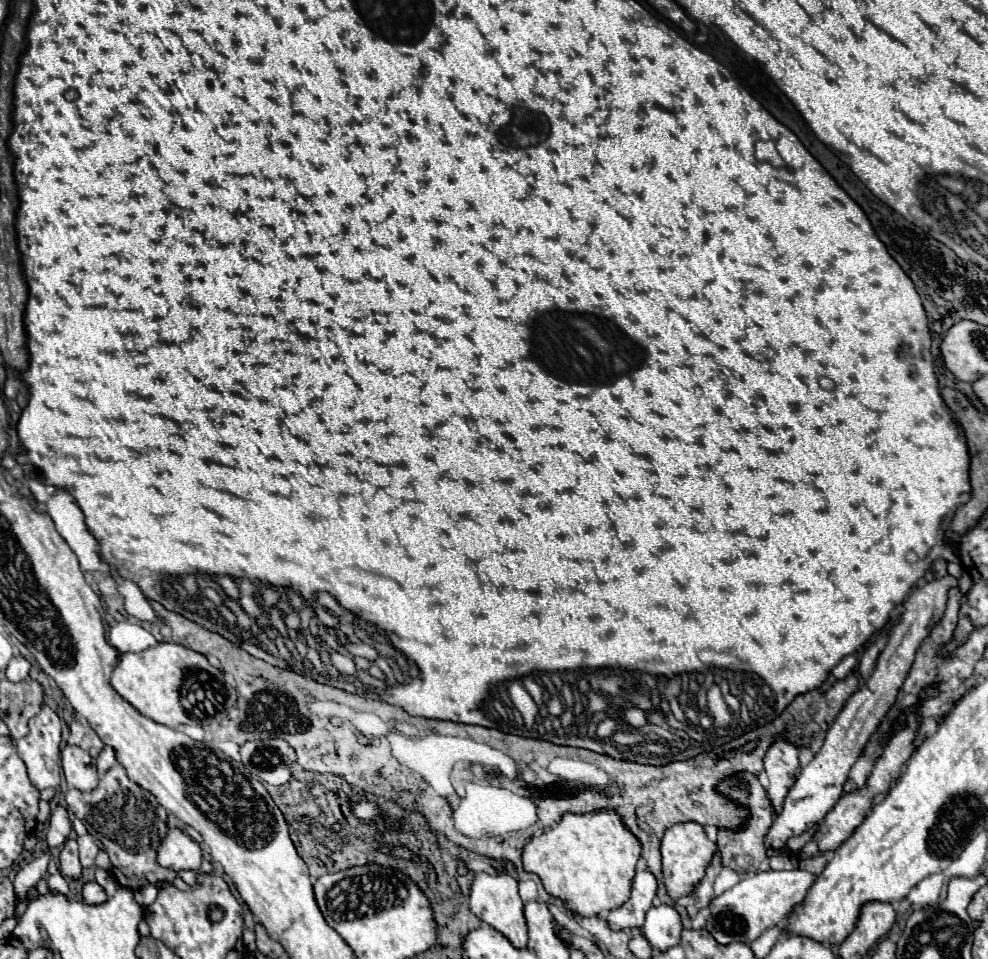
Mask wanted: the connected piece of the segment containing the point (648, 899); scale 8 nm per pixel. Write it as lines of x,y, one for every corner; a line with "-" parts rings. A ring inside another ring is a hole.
638,869
634,877
634,887
630,893
630,899
612,909
608,915
608,923
612,929
632,929
632,927
642,927
646,911
652,907
652,899
658,893
658,883
652,871
648,869

